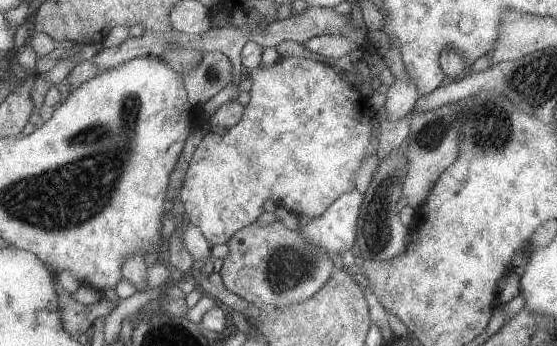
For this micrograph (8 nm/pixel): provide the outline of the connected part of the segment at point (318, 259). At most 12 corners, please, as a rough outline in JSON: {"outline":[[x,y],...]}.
{"outline":[[277,221],[227,245],[232,294],[272,309],[304,302],[337,269]]}

